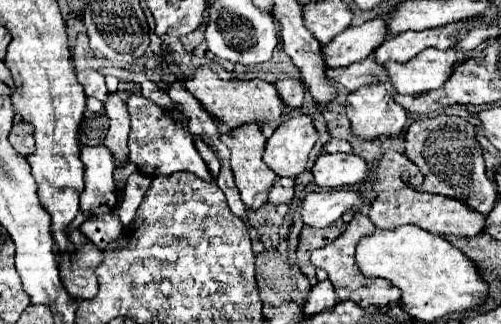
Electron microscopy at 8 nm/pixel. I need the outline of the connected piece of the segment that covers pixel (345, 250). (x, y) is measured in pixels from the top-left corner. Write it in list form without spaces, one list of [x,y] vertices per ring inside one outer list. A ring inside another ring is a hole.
[[[358,212],[348,222],[344,234],[340,234],[330,244],[326,244],[326,246],[322,246],[322,248],[318,248],[318,250],[312,252],[312,264],[316,268],[322,268],[322,270],[328,272],[328,278],[330,278],[330,282],[336,288],[336,296],[340,300],[352,300],[352,302],[356,302],[362,308],[368,308],[368,306],[386,306],[390,302],[400,302],[400,290],[396,286],[392,286],[390,282],[386,282],[382,278],[366,278],[358,270],[358,264],[356,264],[356,258],[354,258],[354,250],[356,250],[358,242],[362,238],[366,238],[368,234],[372,234],[374,230],[376,228],[370,222],[370,218],[366,214],[362,214],[362,212]]]

